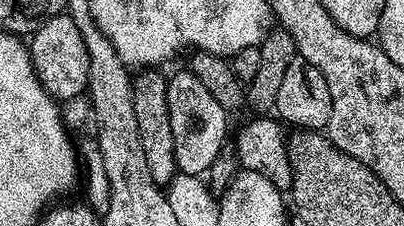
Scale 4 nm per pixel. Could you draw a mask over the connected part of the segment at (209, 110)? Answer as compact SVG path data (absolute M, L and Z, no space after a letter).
M189 70L172 75L166 82L168 122L172 122L172 139L176 141L176 166L183 176L209 173L212 162L227 147L226 118L228 112L216 102L207 87Z

